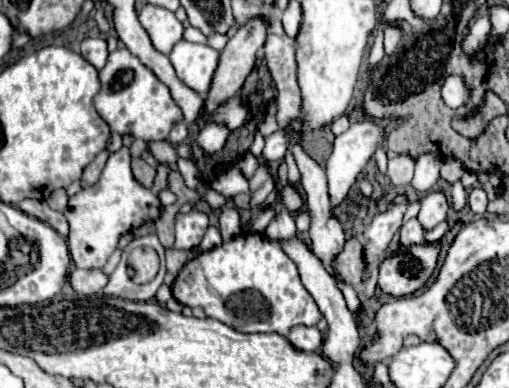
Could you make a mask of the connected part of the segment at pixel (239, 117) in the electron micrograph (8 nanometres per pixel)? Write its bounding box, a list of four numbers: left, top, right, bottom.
[212,97,246,129]

